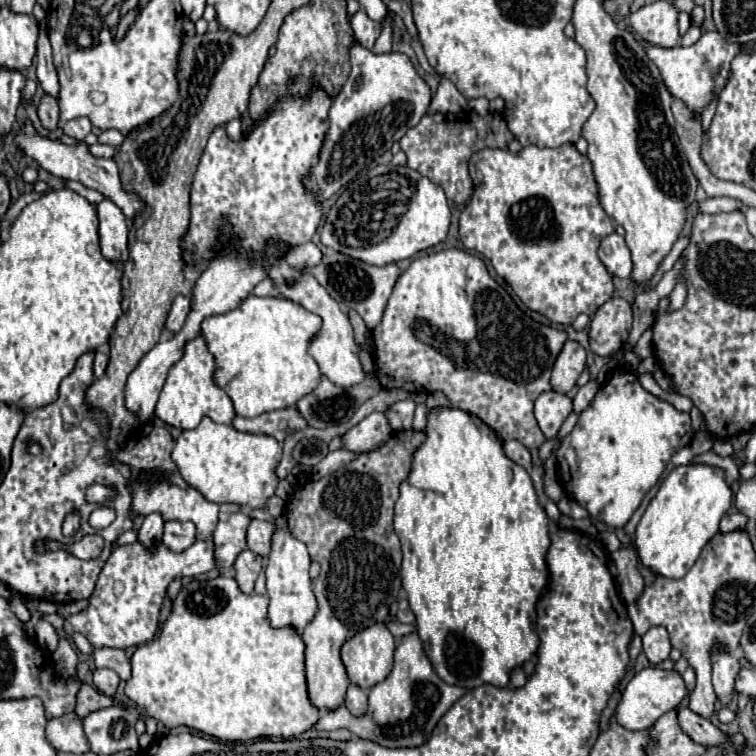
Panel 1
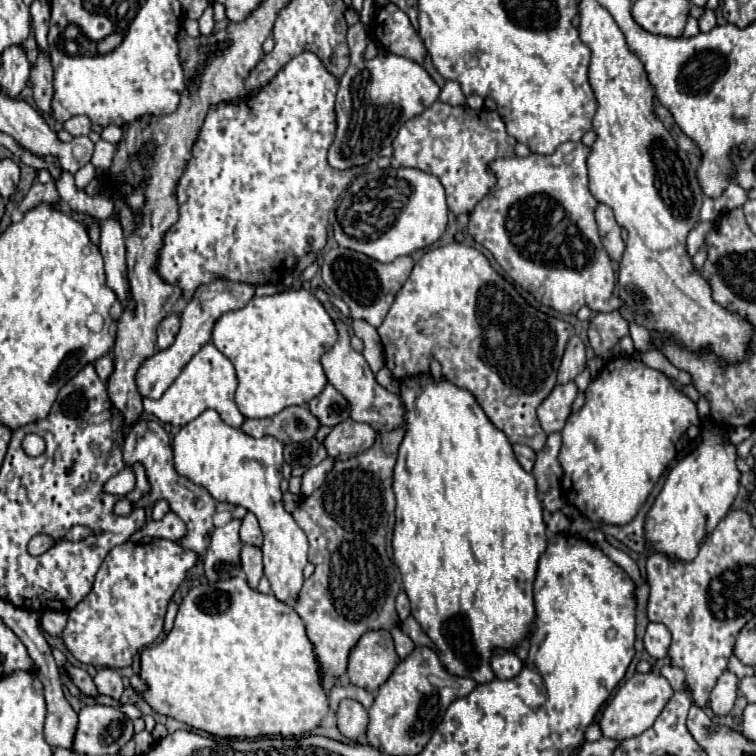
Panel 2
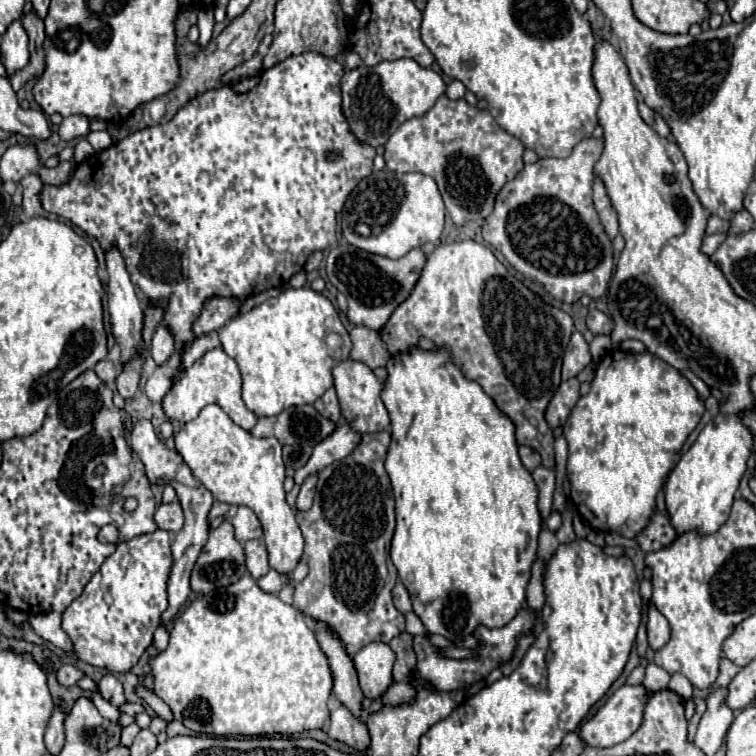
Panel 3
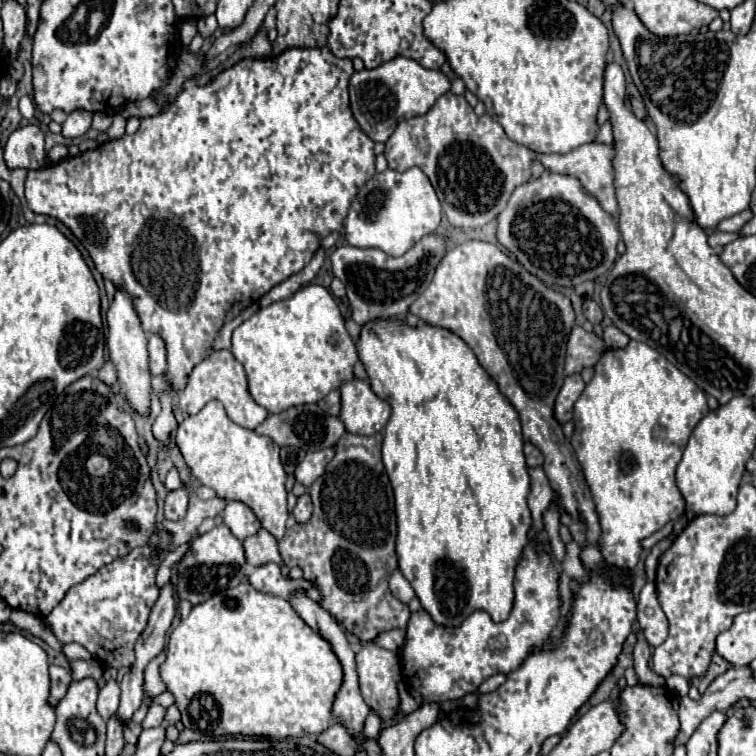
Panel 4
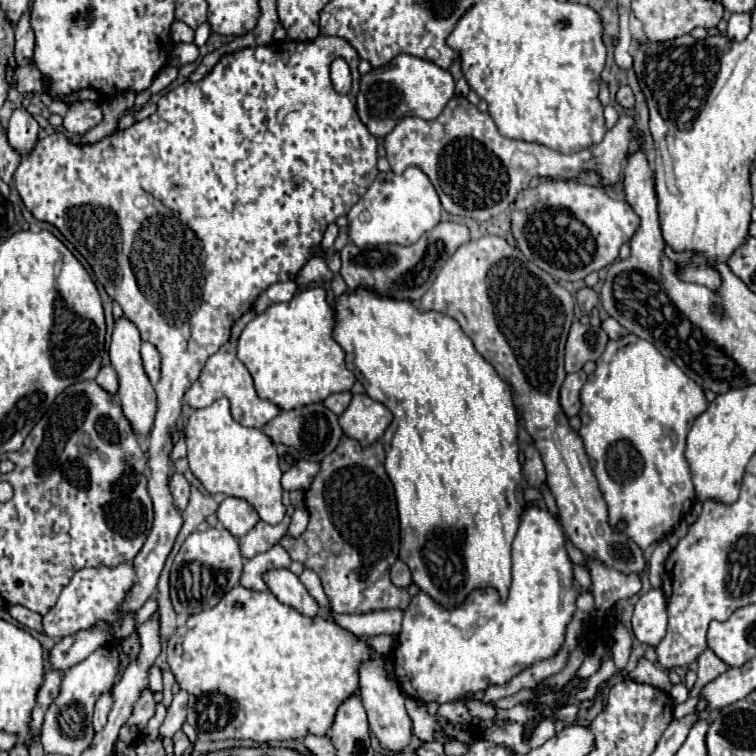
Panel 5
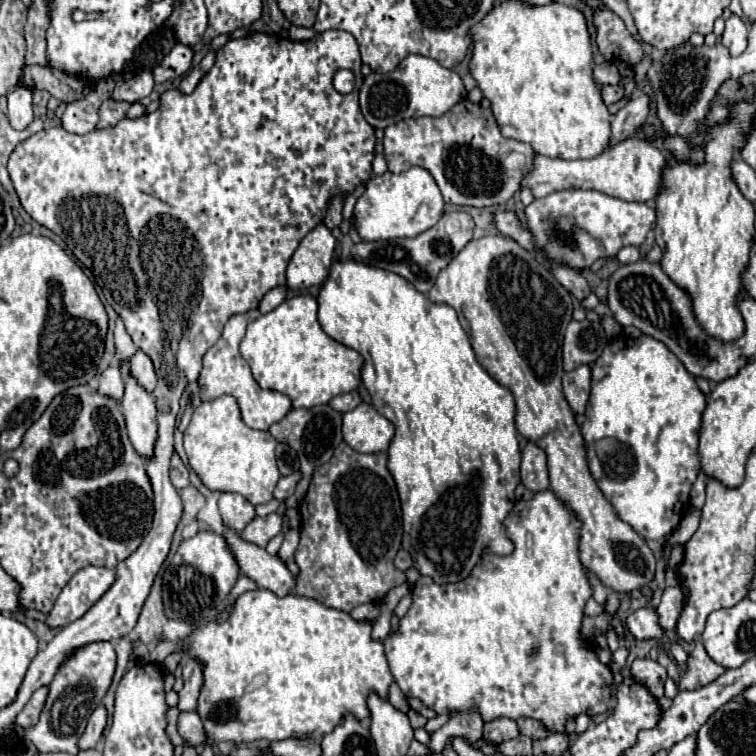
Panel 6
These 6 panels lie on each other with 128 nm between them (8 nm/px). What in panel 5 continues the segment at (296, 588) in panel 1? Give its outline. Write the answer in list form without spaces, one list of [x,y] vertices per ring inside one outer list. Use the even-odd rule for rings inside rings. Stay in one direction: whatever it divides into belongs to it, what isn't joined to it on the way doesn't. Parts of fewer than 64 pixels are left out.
[[[226,398],[216,400],[208,408],[194,410],[184,428],[188,462],[192,474],[202,482],[210,494],[224,494],[244,498],[254,506],[258,516],[268,524],[278,524],[286,516],[282,504],[282,470],[278,466],[278,454],[274,442],[256,428],[246,428],[230,416],[230,404]]]

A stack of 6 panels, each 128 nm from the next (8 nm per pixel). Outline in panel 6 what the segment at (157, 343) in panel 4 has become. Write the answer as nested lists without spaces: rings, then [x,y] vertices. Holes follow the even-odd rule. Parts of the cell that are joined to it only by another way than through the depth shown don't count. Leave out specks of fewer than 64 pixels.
[[[136,352],[130,358],[130,372],[132,376],[138,380],[140,386],[144,386],[148,392],[152,392],[156,388],[156,372],[154,372],[154,364],[152,360],[148,360],[146,352]]]

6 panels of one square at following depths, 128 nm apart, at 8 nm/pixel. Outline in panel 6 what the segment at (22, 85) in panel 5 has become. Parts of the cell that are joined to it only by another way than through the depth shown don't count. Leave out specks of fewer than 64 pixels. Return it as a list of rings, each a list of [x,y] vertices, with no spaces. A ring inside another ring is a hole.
[[[26,66],[22,70],[20,84],[32,90],[48,90],[58,100],[78,100],[90,90],[84,80],[68,76],[50,66]]]

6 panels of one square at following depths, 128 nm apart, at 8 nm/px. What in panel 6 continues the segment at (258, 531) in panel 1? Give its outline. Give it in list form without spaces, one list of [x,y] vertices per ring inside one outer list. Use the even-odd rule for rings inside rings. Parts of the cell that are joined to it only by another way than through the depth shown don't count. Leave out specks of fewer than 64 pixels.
[[[224,492],[218,500],[218,508],[224,524],[234,532],[242,532],[256,518],[254,506],[240,494]]]

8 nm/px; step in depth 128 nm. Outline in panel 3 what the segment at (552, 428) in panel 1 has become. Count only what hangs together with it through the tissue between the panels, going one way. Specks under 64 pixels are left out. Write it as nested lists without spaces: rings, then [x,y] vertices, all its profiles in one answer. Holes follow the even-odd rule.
[[[576,378],[572,380],[566,380],[560,384],[560,388],[556,390],[554,398],[550,400],[548,408],[546,408],[546,422],[550,428],[558,428],[566,422],[570,410],[574,408],[574,404],[578,402],[580,398],[580,384]]]

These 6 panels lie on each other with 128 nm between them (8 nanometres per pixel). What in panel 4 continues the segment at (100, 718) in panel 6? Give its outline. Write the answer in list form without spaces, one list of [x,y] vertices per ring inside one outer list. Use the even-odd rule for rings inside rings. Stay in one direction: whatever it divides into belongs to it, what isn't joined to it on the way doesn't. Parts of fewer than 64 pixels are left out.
[[[108,680],[98,692],[98,714],[108,720],[120,704],[120,686],[114,680]]]

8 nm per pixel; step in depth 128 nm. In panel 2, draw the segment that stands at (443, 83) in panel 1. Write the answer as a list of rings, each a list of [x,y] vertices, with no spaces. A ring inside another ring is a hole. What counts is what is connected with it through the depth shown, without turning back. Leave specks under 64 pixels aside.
[[[448,80],[448,82],[444,84],[438,100],[440,100],[440,102],[446,102],[446,104],[450,104],[450,106],[460,106],[460,104],[464,104],[464,94],[462,94],[462,90],[460,90],[460,84]]]

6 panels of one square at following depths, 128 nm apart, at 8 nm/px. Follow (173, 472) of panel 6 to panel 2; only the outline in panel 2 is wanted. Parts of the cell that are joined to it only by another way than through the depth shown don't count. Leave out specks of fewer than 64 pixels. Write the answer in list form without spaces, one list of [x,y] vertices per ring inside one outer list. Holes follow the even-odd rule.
[[[168,512],[160,522],[154,522],[150,520],[144,528],[140,528],[138,532],[135,532],[130,540],[133,542],[139,542],[144,537],[166,538],[166,540],[182,540],[186,536],[186,526],[184,522],[174,514],[174,512]]]

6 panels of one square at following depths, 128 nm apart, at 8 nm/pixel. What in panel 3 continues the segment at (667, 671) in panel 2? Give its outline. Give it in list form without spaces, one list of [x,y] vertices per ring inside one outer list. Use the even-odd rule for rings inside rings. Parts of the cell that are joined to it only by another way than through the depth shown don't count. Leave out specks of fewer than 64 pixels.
[[[678,672],[670,676],[670,684],[668,684],[668,688],[670,688],[672,692],[680,694],[684,700],[690,700],[690,698],[692,698],[692,684],[690,684],[690,680],[688,680],[686,676],[678,674]]]

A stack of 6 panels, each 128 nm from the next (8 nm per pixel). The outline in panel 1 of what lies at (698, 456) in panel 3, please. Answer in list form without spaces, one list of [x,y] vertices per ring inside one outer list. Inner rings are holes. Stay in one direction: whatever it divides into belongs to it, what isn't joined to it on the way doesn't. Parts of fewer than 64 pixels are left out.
[[[678,466],[662,482],[658,494],[652,498],[644,516],[640,518],[634,544],[640,562],[652,572],[664,578],[680,578],[700,556],[708,540],[718,532],[722,514],[732,504],[732,490],[724,482],[720,468],[712,466]]]

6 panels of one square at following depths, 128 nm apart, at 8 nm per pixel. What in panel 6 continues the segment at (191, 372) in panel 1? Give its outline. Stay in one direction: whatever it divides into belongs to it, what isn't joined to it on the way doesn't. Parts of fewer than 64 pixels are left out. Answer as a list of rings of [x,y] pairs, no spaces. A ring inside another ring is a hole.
[[[254,309],[250,310],[250,312],[244,312],[244,314],[236,314],[226,322],[220,340],[204,356],[204,368],[200,372],[198,386],[200,386],[200,400],[202,402],[210,402],[210,400],[214,400],[214,398],[218,398],[222,394],[230,394],[238,402],[238,408],[240,408],[244,424],[248,424],[250,428],[256,428],[256,430],[268,430],[270,424],[274,424],[274,422],[278,422],[278,420],[282,420],[286,416],[286,412],[292,408],[292,402],[290,402],[288,396],[284,396],[280,392],[262,390],[256,384],[256,380],[254,380],[254,376],[250,372],[250,366],[246,364],[246,360],[238,352],[238,346],[240,346],[240,342],[244,338],[246,326],[252,320],[256,320],[258,316],[260,316],[259,309]]]

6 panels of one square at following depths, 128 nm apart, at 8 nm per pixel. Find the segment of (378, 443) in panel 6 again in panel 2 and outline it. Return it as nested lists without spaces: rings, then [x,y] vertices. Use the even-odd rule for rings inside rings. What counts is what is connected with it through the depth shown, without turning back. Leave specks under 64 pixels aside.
[[[334,322],[336,324],[336,332],[338,332],[338,340],[336,344],[332,344],[332,348],[328,348],[322,356],[322,368],[324,374],[328,378],[328,382],[346,396],[346,400],[352,406],[352,420],[356,422],[366,422],[370,426],[374,426],[378,432],[386,432],[386,430],[394,430],[400,428],[404,424],[404,402],[400,400],[398,394],[388,392],[386,388],[382,388],[372,370],[368,368],[364,356],[360,352],[356,352],[350,344],[350,328],[344,322]]]

